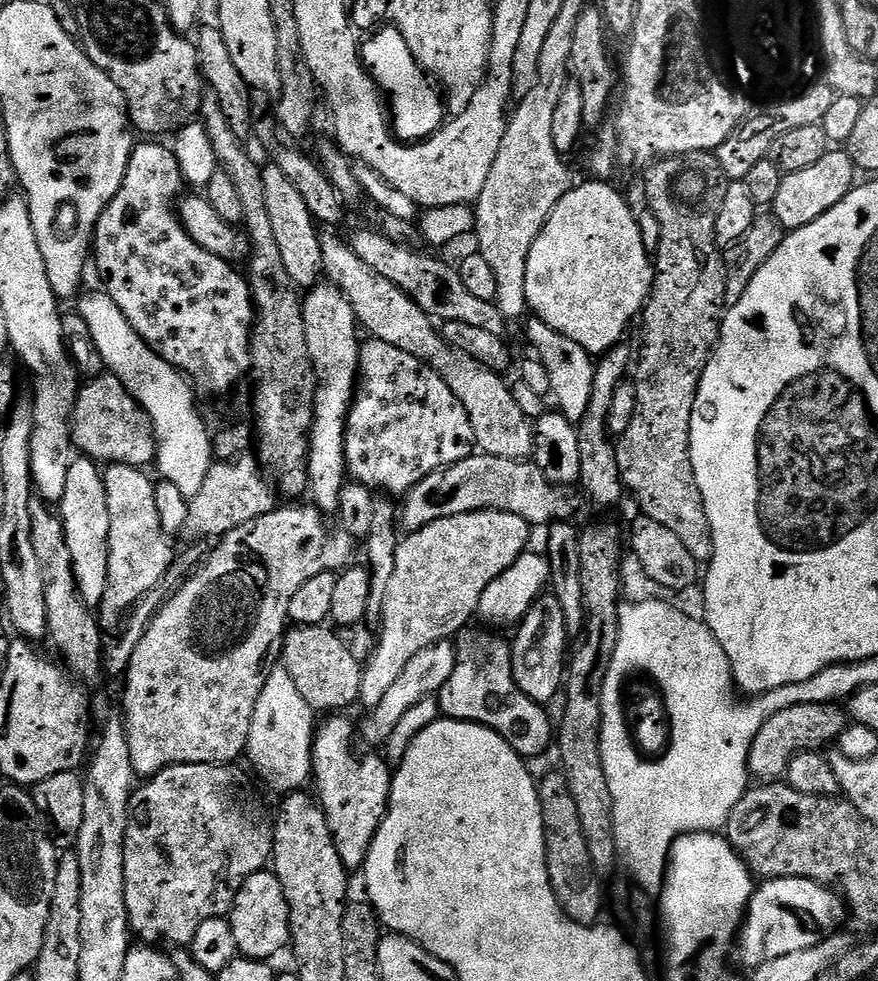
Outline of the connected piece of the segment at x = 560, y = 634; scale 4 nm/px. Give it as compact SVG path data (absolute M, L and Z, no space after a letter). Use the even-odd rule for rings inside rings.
M545 594L536 600L531 610L520 621L515 632L516 640L511 641L514 682L518 682L522 694L526 694L536 704L551 705L551 700L555 696L557 699L562 692L566 675L564 647L570 643L562 606L555 596Z

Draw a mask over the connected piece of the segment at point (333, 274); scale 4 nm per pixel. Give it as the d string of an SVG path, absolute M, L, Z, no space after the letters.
M326 230L320 235L323 275L350 302L357 323L363 329L365 327L373 339L398 346L398 350L406 350L406 354L429 364L444 379L446 386L454 390L454 398L462 402L474 430L475 447L483 455L528 460L536 444L534 424L526 414L522 414L518 402L514 402L512 388L504 381L505 377L470 358L470 354L462 354L450 347L433 318L422 311L412 297L366 264L351 245L343 243L332 232L335 231Z

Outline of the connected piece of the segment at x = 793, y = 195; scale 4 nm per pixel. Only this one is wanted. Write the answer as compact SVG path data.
M829 150L819 162L814 162L807 170L789 172L785 175L778 198L772 203L771 211L785 230L795 230L814 222L822 214L829 212L857 183L858 169L848 157L847 151Z

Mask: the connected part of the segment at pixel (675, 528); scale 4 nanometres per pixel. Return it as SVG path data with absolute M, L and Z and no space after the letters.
M688 152L684 156L665 156L657 159L644 176L644 192L648 195L647 211L658 218L662 238L654 253L652 291L642 313L644 333L640 336L636 377L636 405L634 418L626 434L618 437L616 457L625 489L636 499L643 515L662 522L684 545L694 558L707 562L712 558L712 531L702 494L690 458L690 422L704 367L720 339L720 326L726 315L726 270L721 249L716 243L718 210L726 198L728 184L720 163L711 152Z

